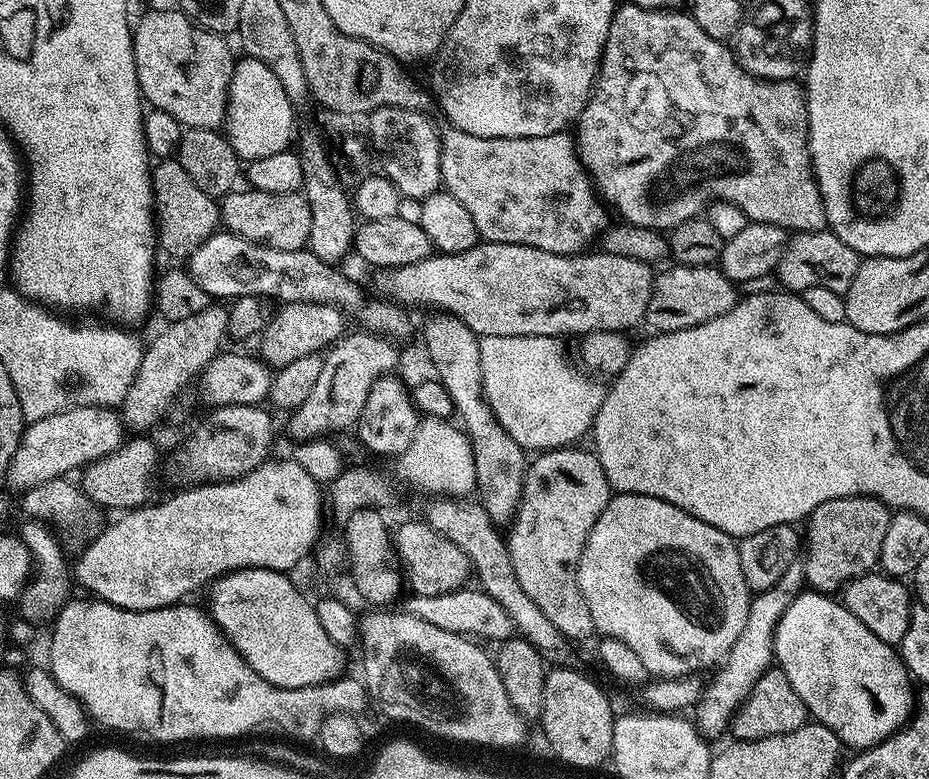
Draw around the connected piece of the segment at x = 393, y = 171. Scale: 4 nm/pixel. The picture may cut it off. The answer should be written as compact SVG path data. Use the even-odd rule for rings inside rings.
M382 106L378 110L367 113L368 136L372 139L372 148L380 155L380 164L383 175L394 182L394 186L400 191L405 201L413 200L419 202L425 200L430 194L441 191L442 181L440 179L440 133L441 129L436 128L434 121L424 112L406 110L398 106Z

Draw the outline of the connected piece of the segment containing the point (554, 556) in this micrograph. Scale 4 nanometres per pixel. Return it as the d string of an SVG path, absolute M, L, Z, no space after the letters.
M584 446L544 450L537 455L540 456L537 460L533 459L529 463L528 472L524 475L520 505L506 532L510 562L514 562L514 574L518 574L522 590L570 642L588 640L596 632L594 618L590 618L590 606L586 598L582 598L582 590L578 586L576 566L582 558L586 538L590 530L594 530L594 522L598 522L602 510L606 510L614 495L614 489L608 485L606 470L602 470L602 462L595 451L588 449L587 452L580 447Z

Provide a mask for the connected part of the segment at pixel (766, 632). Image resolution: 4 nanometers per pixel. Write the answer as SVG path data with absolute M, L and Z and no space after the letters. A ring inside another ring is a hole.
M797 562L790 565L786 574L782 574L782 578L778 578L778 582L770 586L770 590L755 593L749 599L746 622L742 626L742 634L738 634L738 642L730 646L728 655L715 669L716 677L705 683L700 701L696 703L694 723L699 728L701 736L713 738L712 736L720 736L723 732L725 735L729 731L732 715L748 697L754 682L758 682L758 678L766 669L773 667L778 622L782 614L786 614L786 606L790 606L790 602L794 602L794 598L798 598L805 588L804 566L803 563Z

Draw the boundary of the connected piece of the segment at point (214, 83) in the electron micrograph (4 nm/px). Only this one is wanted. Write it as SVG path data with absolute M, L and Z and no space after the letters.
M177 10L145 11L140 21L135 21L131 29L133 56L136 63L137 80L143 99L152 108L166 110L185 129L219 129L224 122L224 110L228 106L228 87L232 77L234 55L225 37L219 32L208 32L198 28L183 12Z

